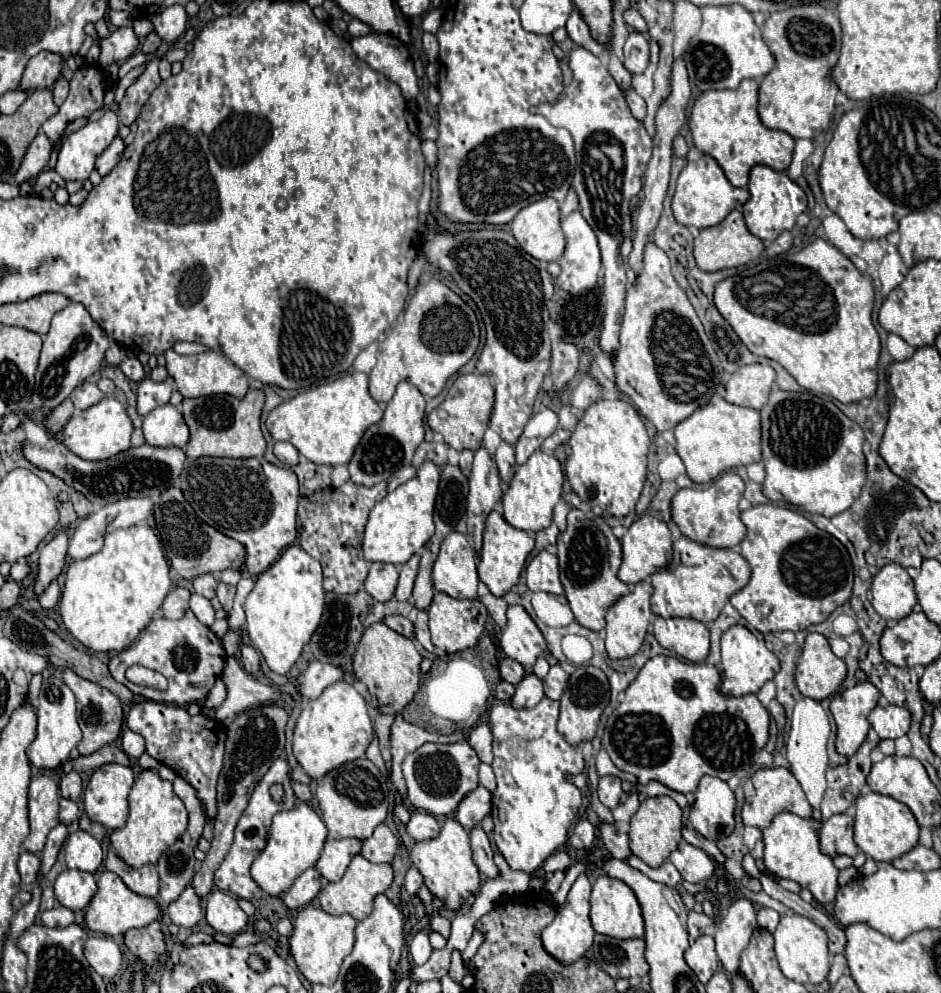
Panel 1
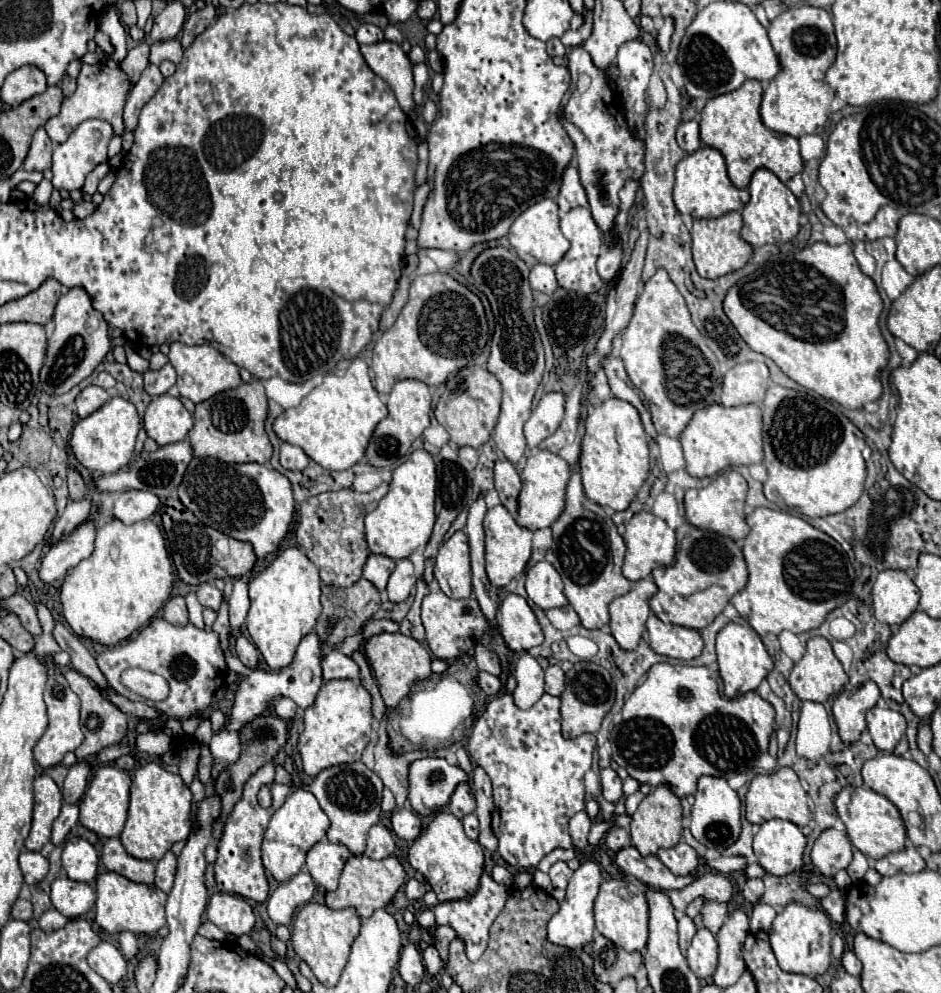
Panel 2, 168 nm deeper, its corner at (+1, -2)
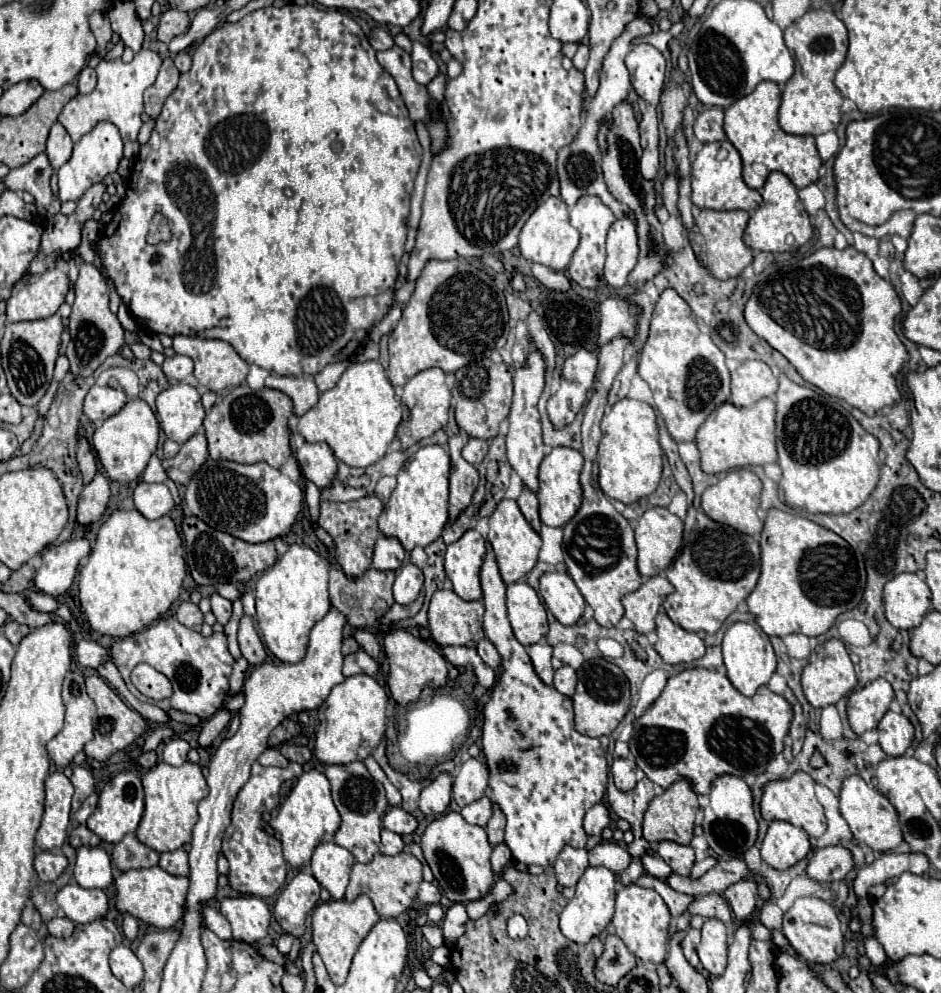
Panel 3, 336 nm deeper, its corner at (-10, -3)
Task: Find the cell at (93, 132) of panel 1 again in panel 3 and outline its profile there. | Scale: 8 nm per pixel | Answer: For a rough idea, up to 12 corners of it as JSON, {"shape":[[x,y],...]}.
{"shape":[[98,123],[56,171],[60,201],[116,173],[122,137]]}

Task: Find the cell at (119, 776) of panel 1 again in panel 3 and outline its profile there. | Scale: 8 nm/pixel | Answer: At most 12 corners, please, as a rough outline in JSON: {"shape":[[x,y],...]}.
{"shape":[[118,773],[100,793],[88,829],[106,843],[136,831],[140,777]]}

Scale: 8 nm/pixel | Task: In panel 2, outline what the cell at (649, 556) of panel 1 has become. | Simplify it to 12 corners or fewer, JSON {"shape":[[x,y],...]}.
{"shape":[[639,512],[623,534],[623,576],[647,578],[675,558],[675,532]]}

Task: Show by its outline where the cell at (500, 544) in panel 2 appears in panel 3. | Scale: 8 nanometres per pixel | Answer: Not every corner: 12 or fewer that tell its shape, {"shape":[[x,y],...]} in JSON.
{"shape":[[502,499],[488,541],[504,583],[532,571],[542,545],[518,503]]}

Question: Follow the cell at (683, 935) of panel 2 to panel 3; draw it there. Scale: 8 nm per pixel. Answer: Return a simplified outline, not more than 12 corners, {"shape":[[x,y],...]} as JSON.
{"shape":[[688,929],[682,941],[684,957],[694,969],[700,967],[696,945],[698,929]]}

